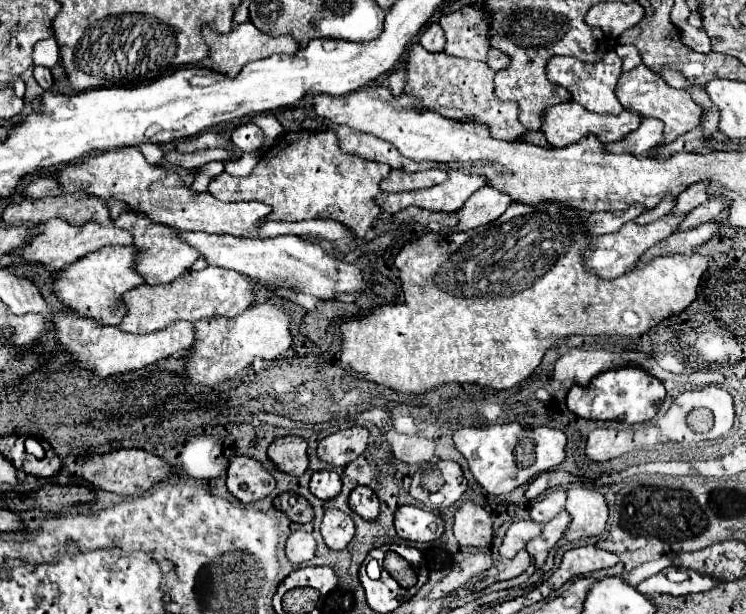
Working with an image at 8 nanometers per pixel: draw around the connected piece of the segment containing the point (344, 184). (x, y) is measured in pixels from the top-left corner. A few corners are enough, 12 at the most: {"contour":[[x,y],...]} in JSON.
{"contour":[[334,131],[284,133],[220,201],[272,219],[336,219],[364,239],[384,163],[342,153]]}

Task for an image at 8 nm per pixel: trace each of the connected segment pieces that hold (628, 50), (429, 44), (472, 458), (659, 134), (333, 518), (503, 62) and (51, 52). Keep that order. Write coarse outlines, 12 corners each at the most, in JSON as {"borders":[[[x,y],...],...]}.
{"borders":[[[616,45],[622,69],[630,71],[642,63],[638,49],[632,45]],[[438,23],[422,33],[420,45],[430,53],[444,51],[444,31]],[[546,425],[460,427],[456,449],[490,495],[564,461]],[[642,119],[612,153],[646,155],[664,139],[664,123]],[[328,509],[320,525],[330,549],[344,549],[354,537],[354,521]],[[498,49],[488,53],[486,63],[494,69],[506,69],[510,57]],[[56,39],[34,45],[34,65],[54,67],[60,61]]]}

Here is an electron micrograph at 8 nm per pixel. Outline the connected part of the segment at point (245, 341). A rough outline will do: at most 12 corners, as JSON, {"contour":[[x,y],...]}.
{"contour":[[262,303],[196,321],[190,381],[212,387],[294,343],[290,317]]}

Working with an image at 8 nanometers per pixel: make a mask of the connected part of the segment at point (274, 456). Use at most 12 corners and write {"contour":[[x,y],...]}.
{"contour":[[286,435],[268,447],[268,457],[290,475],[308,469],[308,443]]}

